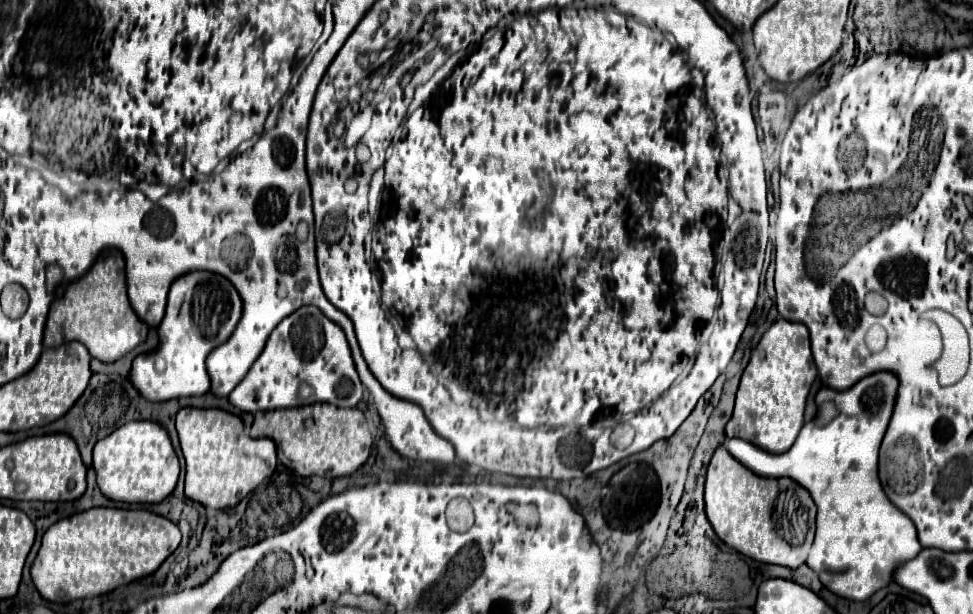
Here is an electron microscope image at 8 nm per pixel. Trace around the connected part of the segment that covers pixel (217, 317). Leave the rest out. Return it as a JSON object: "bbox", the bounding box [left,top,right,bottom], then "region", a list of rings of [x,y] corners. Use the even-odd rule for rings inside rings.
{"bbox":[131,272,243,402],"region":[[[187,272],[169,290],[165,318],[159,324],[159,348],[133,360],[131,382],[143,398],[167,402],[183,396],[203,396],[211,380],[205,370],[207,354],[221,346],[235,330],[243,312],[243,302],[233,284],[215,272]]]}

